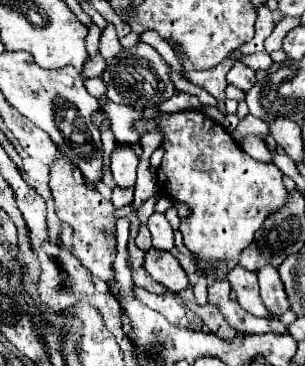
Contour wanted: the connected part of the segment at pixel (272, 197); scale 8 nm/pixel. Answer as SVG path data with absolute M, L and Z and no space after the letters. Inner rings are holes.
M200 110L160 114L156 120L140 118L136 130L140 130L140 134L156 130L164 136L162 148L166 152L156 172L156 182L160 194L172 202L186 202L192 208L192 216L182 220L180 232L184 246L200 260L198 268L212 276L212 272L204 268L208 260L226 260L228 270L236 266L240 252L252 242L254 232L286 202L288 190L282 184L282 172L276 164L250 158L220 124L212 122Z

